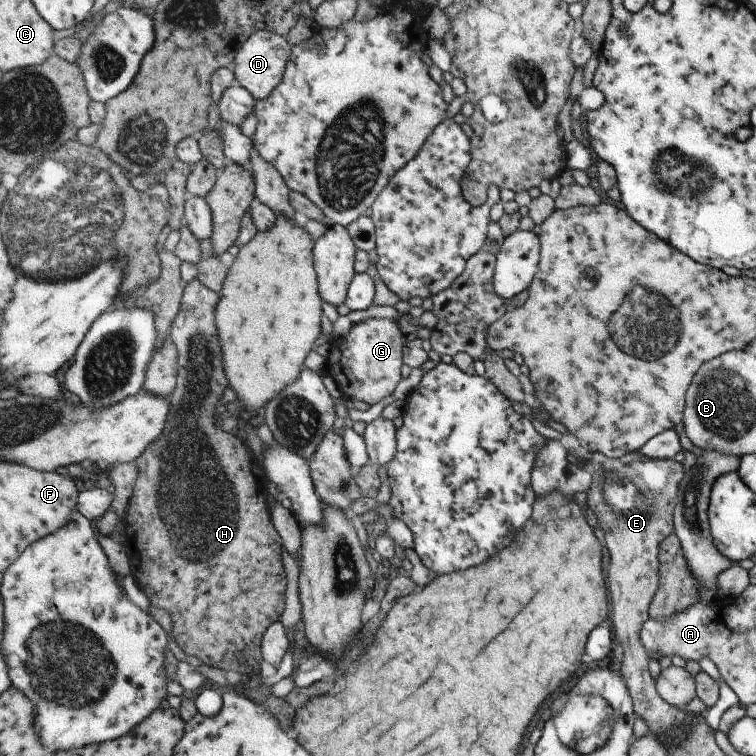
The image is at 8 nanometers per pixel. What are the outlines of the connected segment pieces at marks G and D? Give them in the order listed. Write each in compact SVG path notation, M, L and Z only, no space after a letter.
M367 319L352 325L346 337L334 339L339 348L341 364L345 366L345 376L349 384L339 388L343 397L373 406L387 396L391 396L397 384L403 380L403 352L407 346L407 336L401 332L399 324L394 319Z
M257 31L236 54L233 71L238 84L243 85L258 101L266 99L284 80L292 57L292 44L287 37L273 31Z

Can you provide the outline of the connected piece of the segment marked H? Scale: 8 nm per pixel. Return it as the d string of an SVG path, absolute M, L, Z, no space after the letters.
M199 278L190 281L184 287L182 296L182 307L177 318L172 324L169 338L175 342L180 351L180 372L175 392L171 396L172 409L168 414L168 424L161 438L149 445L145 452L138 458L136 464L139 470L137 481L133 486L133 494L129 500L124 515L124 526L126 532L125 549L129 556L131 574L137 584L149 598L152 606L163 608L171 614L172 631L171 636L176 644L187 655L194 655L205 665L225 670L237 670L241 674L257 674L253 680L259 677L259 668L264 660L262 642L268 628L281 618L281 612L285 608L285 590L287 590L287 572L281 558L281 547L284 542L277 532L272 521L270 506L270 482L268 474L262 466L261 460L257 458L247 442L241 440L234 434L227 434L215 426L215 415L221 410L221 400L225 389L228 388L227 376L223 370L223 350L219 340L219 330L215 326L216 308L220 304L221 294L211 290L201 282Z

